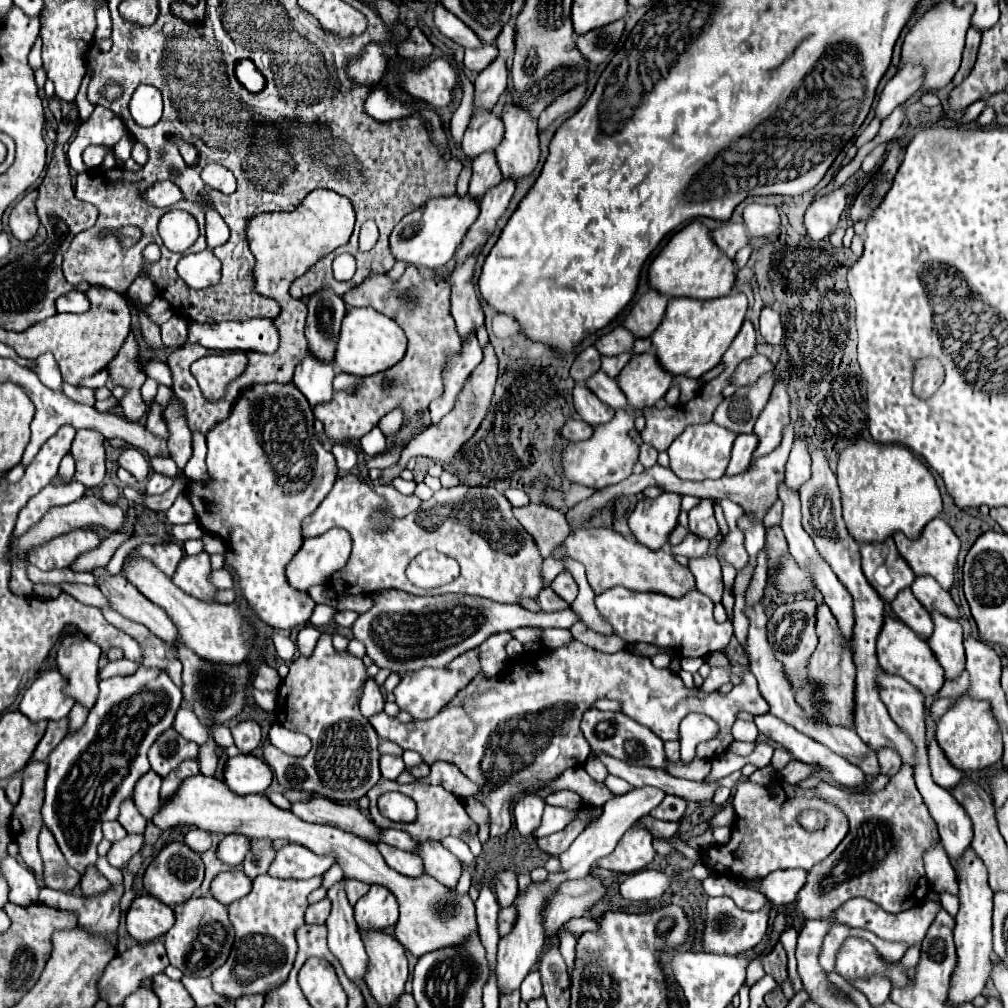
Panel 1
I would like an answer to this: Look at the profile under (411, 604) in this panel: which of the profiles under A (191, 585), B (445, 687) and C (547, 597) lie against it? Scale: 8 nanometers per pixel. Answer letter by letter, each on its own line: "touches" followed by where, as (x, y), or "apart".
A: apart
B: touches (442, 666)
C: touches (556, 611)

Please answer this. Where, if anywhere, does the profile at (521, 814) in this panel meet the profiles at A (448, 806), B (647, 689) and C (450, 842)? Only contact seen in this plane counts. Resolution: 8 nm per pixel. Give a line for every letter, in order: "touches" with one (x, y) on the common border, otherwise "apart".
A: apart
B: touches (518, 798)
C: apart

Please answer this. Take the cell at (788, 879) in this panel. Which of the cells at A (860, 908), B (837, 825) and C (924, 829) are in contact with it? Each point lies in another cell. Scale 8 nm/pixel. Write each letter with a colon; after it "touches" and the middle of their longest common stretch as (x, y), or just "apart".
A: apart
B: touches (785, 869)
C: touches (800, 888)

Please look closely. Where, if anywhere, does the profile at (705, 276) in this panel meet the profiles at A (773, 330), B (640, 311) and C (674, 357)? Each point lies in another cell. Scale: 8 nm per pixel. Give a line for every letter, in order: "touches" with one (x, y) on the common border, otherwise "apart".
A: apart
B: touches (660, 293)
C: touches (701, 299)

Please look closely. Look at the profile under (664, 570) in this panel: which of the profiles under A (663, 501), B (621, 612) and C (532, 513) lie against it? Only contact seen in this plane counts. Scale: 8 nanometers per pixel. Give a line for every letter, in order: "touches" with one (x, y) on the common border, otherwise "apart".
A: touches (644, 545)
B: touches (646, 591)
C: touches (565, 537)

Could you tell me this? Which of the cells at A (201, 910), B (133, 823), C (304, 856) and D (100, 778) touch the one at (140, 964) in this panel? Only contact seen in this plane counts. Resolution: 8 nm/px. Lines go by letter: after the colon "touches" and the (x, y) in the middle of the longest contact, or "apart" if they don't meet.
A: touches (165, 951)
B: apart
C: apart
D: apart

